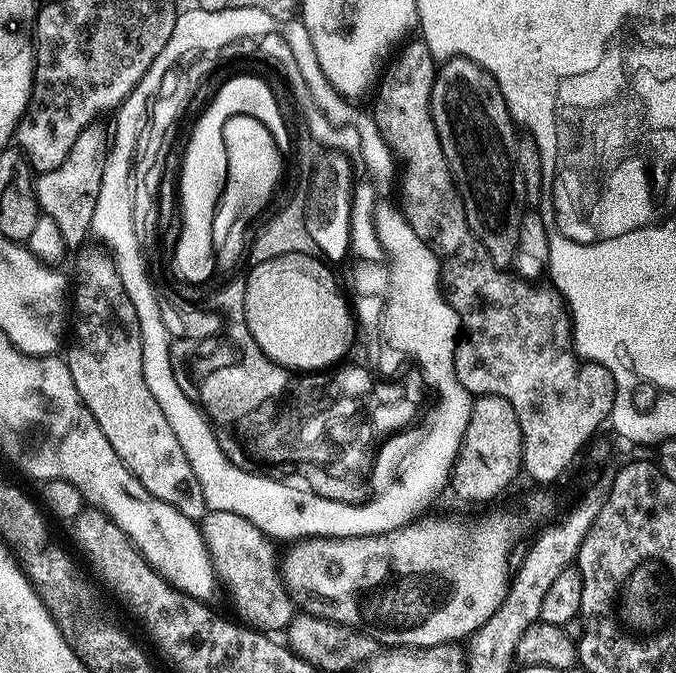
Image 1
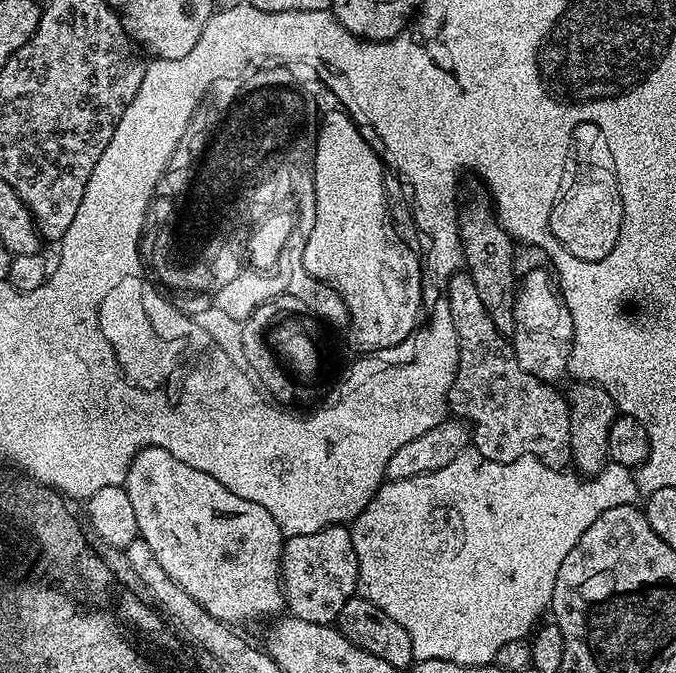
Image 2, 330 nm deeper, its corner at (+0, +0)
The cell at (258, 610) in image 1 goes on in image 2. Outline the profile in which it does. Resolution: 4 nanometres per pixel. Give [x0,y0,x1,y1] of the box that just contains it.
[280,527,358,625]

